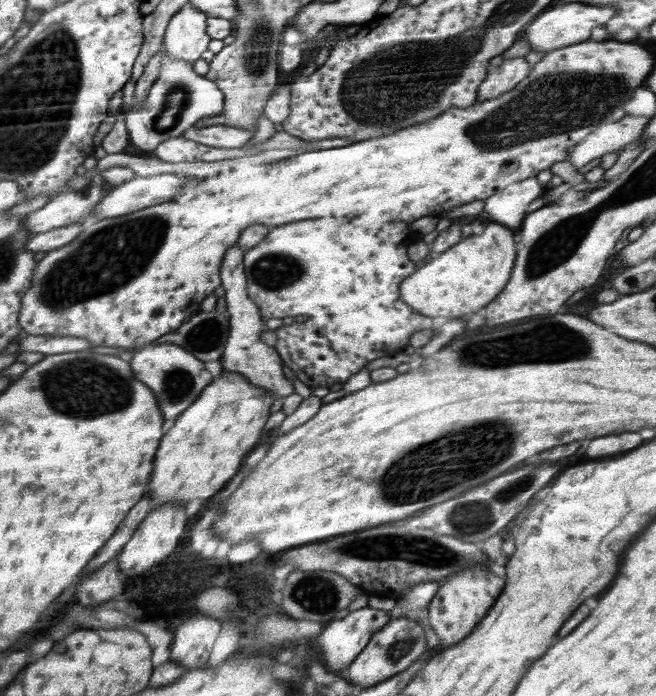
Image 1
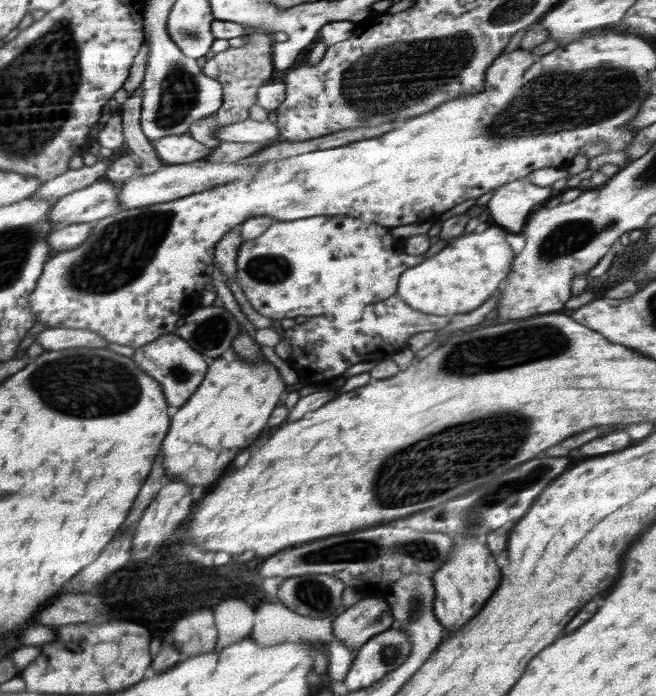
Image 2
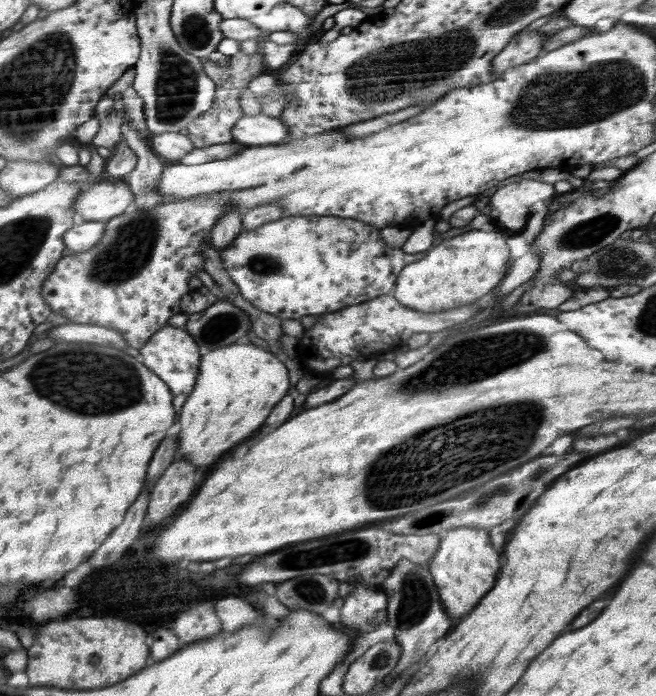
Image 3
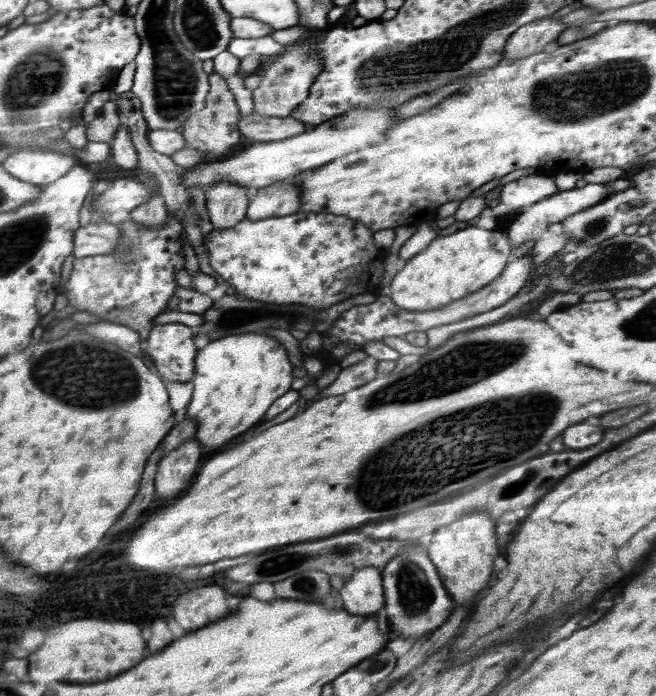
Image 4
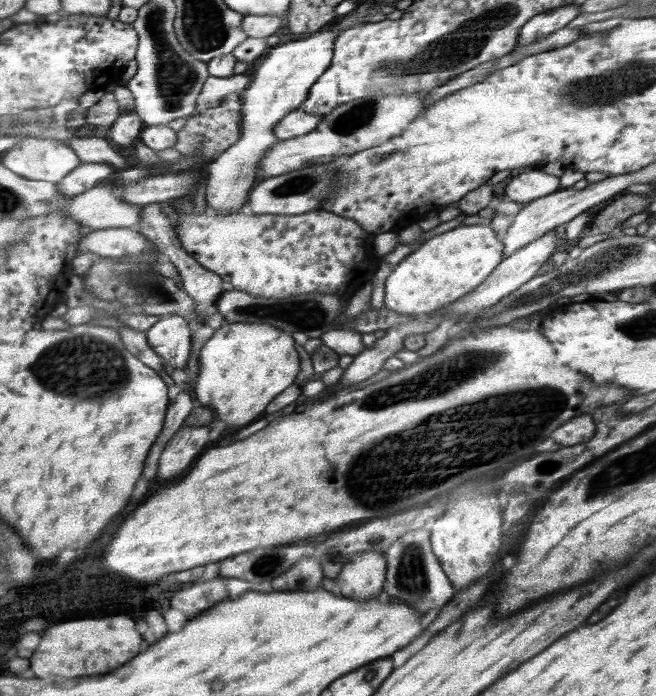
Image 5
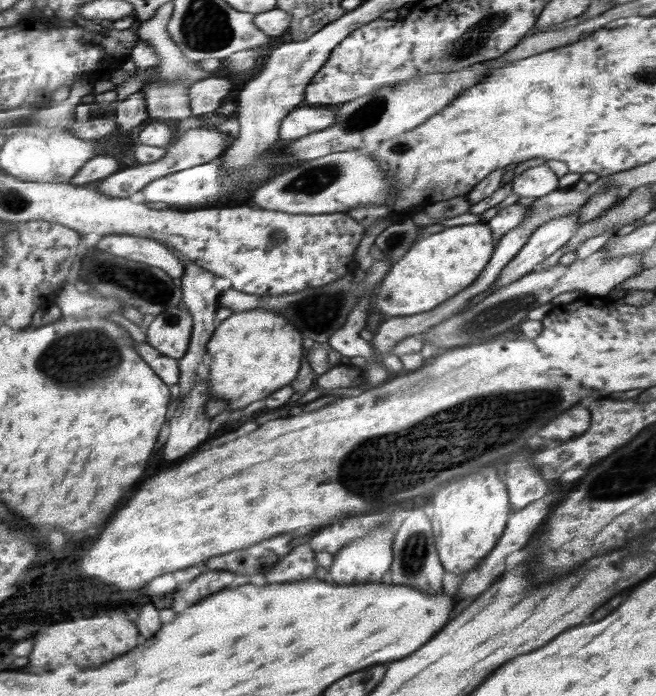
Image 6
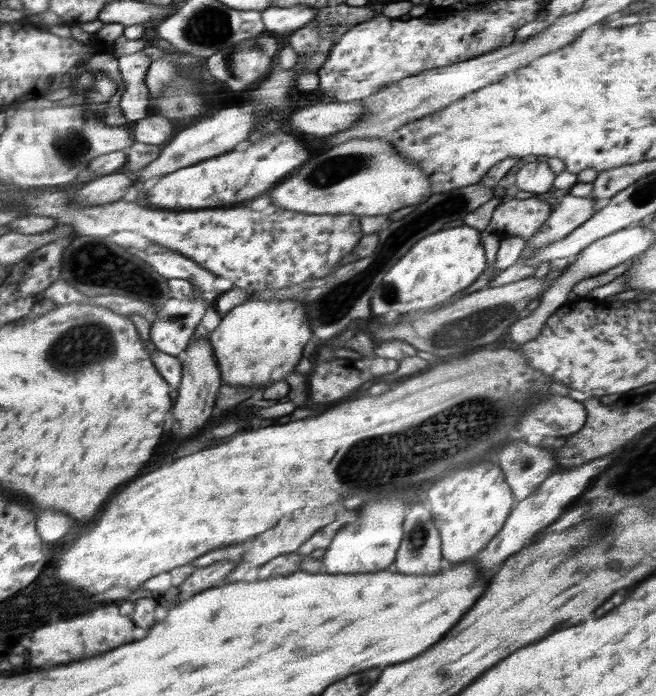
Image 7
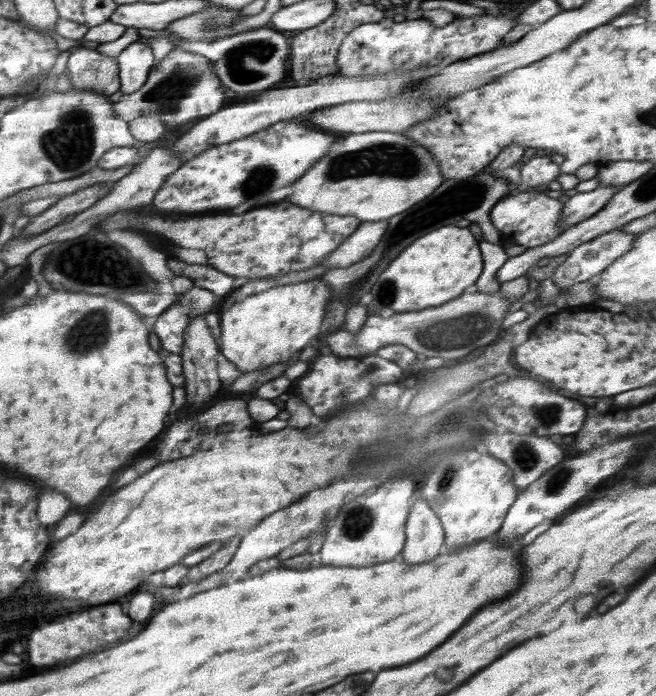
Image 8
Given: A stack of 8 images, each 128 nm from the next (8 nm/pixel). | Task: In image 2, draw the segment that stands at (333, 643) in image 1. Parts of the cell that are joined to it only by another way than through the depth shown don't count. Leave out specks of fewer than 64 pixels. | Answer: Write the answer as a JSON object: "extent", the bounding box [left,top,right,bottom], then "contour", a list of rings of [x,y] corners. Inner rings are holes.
{"extent":[332,592,392,647],"contour":[[[362,592],[359,601],[334,619],[332,635],[349,647],[361,647],[374,635],[390,629],[392,623],[391,608],[385,595],[376,598]]]}

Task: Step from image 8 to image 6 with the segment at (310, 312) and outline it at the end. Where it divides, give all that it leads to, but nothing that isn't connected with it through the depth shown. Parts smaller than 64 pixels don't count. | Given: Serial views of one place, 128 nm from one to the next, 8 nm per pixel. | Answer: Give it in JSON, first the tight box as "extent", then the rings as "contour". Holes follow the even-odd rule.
{"extent":[204,310,304,408],"contour":[[[274,310],[233,312],[207,342],[204,368],[210,379],[210,398],[226,399],[230,408],[244,408],[292,382],[304,356],[302,334],[290,332],[288,322],[274,322]]]}

